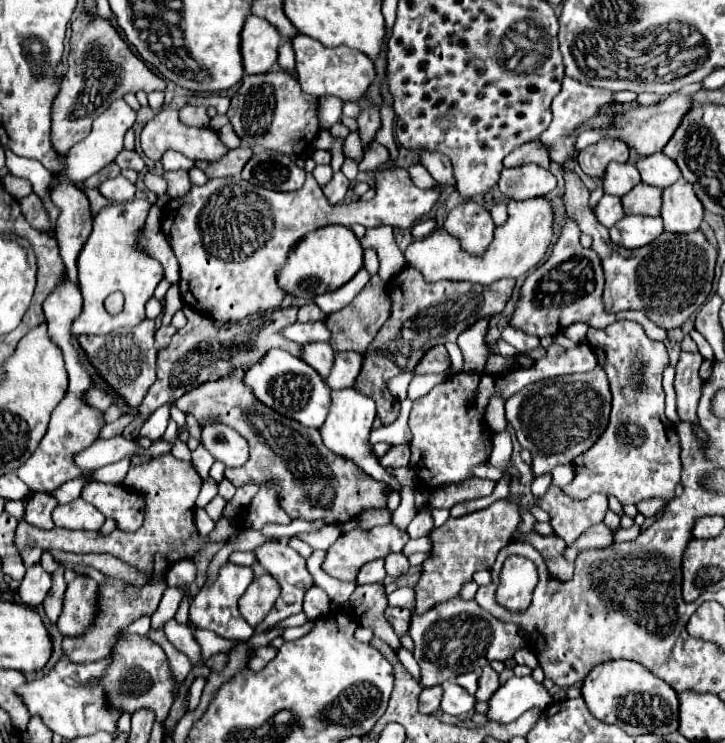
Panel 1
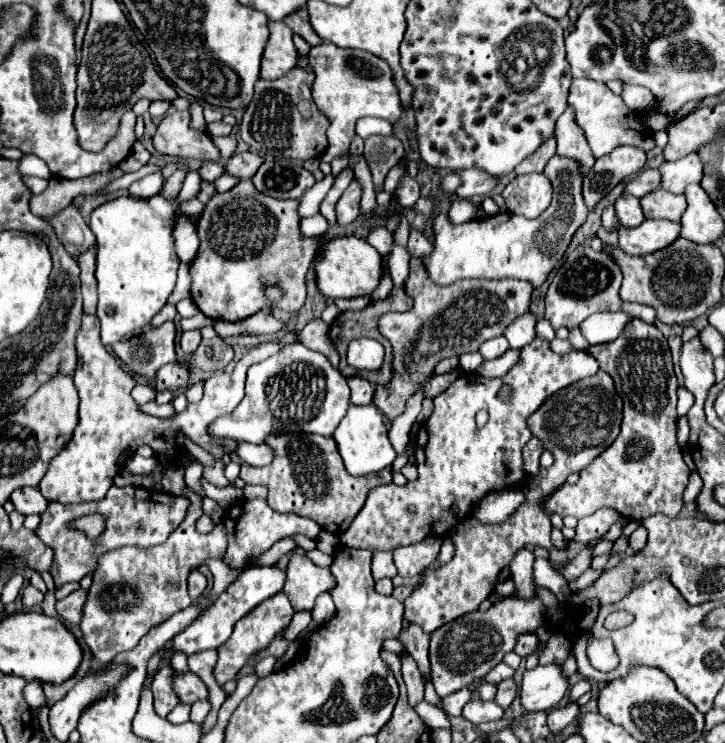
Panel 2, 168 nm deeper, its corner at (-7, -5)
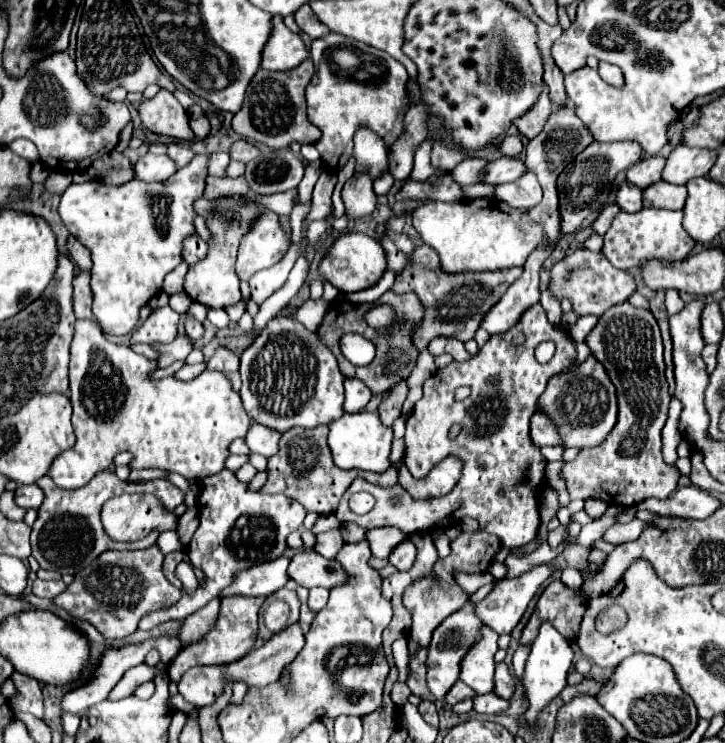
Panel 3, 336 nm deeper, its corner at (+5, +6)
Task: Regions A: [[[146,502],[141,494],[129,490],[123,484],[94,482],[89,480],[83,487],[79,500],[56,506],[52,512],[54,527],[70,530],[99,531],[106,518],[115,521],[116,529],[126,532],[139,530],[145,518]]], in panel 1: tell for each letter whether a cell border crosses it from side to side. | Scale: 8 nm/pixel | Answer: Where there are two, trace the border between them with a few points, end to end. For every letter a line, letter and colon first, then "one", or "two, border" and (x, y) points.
A: two, border (79, 500), (85, 500), (94, 505), (106, 517)

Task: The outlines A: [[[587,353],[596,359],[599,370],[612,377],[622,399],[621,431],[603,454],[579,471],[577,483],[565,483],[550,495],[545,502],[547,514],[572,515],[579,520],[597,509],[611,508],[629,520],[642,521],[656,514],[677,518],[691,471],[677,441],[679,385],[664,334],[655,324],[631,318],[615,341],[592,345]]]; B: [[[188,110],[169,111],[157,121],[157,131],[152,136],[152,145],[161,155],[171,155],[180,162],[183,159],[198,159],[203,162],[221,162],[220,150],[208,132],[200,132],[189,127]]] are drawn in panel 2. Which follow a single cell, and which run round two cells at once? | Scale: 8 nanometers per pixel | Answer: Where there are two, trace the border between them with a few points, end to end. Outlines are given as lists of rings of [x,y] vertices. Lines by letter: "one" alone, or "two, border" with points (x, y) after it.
A: one
B: one

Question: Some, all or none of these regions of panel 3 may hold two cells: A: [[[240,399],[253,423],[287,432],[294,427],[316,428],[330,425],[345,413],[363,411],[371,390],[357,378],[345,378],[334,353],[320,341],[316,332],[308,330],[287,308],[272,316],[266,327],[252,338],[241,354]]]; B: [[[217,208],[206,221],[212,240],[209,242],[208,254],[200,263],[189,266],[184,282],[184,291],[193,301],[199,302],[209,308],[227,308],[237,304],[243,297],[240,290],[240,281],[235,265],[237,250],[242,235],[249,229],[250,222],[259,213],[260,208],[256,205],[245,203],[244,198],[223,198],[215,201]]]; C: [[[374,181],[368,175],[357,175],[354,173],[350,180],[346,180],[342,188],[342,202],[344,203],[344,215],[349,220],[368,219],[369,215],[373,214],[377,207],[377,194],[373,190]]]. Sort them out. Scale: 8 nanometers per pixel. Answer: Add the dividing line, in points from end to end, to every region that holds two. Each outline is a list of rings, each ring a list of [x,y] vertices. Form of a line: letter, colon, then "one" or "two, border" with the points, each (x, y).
A: two, border (345, 378), (342, 384), (344, 387), (342, 406), (345, 412)
B: one
C: one

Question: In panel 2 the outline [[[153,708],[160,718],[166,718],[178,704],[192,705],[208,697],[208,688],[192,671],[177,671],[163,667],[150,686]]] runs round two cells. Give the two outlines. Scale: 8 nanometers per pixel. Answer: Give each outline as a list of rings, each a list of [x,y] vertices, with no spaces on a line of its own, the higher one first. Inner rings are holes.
[[[163,667],[150,686],[153,696],[153,708],[160,718],[166,718],[180,704],[172,687],[172,668]]]
[[[172,668],[172,687],[178,696],[180,704],[192,705],[198,700],[205,700],[208,697],[208,688],[192,671],[177,671]]]

